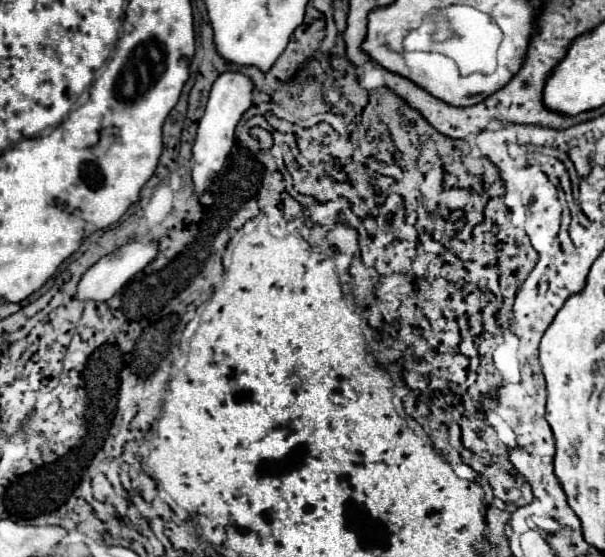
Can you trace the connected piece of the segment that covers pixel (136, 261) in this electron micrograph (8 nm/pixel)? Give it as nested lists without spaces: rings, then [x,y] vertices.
[[[139,240],[139,242],[129,242],[125,246],[121,246],[119,250],[115,250],[113,254],[101,258],[95,266],[91,266],[79,286],[77,286],[77,300],[81,302],[87,302],[87,300],[95,300],[95,302],[105,302],[105,300],[111,300],[141,268],[145,268],[145,264],[149,264],[149,260],[153,260],[153,256],[157,254],[157,242],[145,242],[145,240]]]

